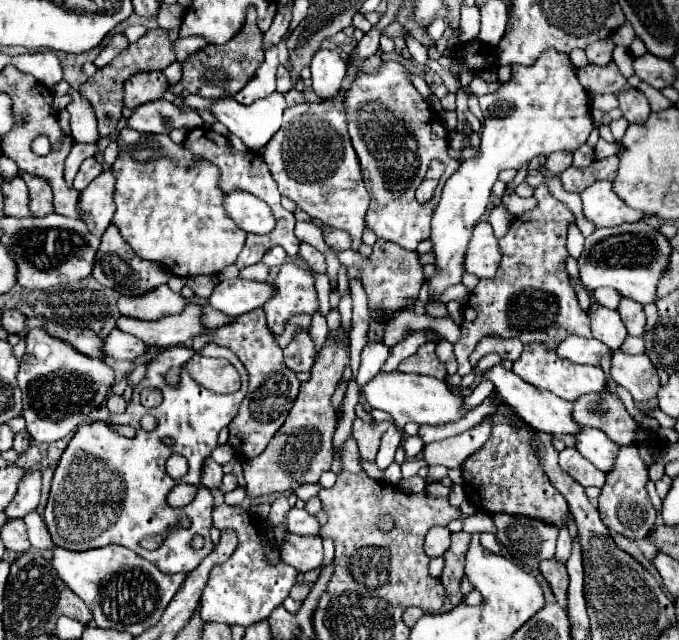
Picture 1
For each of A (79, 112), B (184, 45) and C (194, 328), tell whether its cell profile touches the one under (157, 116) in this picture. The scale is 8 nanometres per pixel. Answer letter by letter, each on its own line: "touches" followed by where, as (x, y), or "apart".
A: apart
B: apart
C: apart

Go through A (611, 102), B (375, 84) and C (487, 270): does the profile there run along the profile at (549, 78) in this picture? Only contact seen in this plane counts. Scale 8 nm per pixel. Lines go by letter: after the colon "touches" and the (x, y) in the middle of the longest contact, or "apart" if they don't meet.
A: touches (589, 102)
B: touches (439, 200)
C: touches (469, 242)

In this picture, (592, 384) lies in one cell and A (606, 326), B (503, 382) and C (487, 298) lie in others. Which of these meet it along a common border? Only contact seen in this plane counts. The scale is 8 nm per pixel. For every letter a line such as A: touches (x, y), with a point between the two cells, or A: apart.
A: apart
B: touches (540, 387)
C: touches (540, 341)

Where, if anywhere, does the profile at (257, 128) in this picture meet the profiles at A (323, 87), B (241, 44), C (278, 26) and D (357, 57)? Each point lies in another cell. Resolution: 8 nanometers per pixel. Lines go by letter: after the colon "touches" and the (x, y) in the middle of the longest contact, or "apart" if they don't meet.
A: apart
B: touches (224, 96)
C: apart
D: touches (279, 128)

